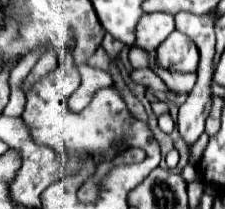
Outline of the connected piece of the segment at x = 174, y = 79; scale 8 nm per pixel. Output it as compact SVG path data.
M150 51L150 69L154 69L160 79L166 83L166 87L172 91L172 93L184 93L188 95L196 83L196 73L190 73L190 75L174 75L174 73L168 73L168 71L158 71L158 67L154 67L154 51Z

